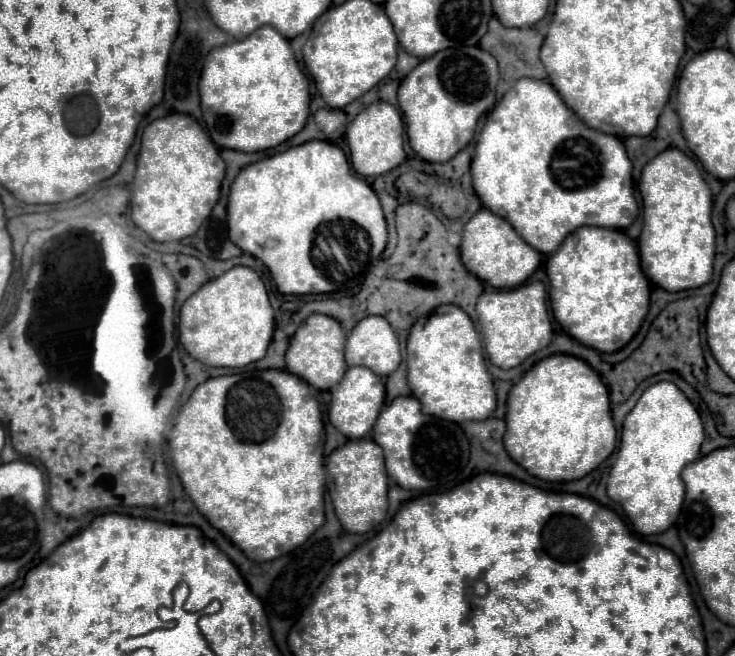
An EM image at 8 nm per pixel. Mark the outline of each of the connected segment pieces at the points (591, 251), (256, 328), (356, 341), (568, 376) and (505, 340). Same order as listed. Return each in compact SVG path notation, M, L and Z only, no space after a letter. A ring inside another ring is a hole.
M581 226L549 256L547 276L555 320L569 336L599 352L623 348L639 330L649 310L651 284L641 272L635 242L621 230Z
M235 266L219 278L203 284L179 310L179 342L199 362L207 366L241 368L265 356L273 338L275 318L265 284L247 266Z
M383 316L363 318L347 336L345 362L349 366L367 366L379 376L389 376L401 362L399 340Z
M553 354L537 362L509 392L505 450L531 476L571 482L587 476L615 450L617 432L601 376L581 358Z
M527 282L513 290L483 292L477 300L477 314L485 352L491 364L499 368L515 368L525 358L529 358L551 342L553 328L545 302L545 286L541 282Z

